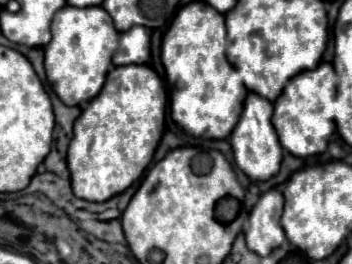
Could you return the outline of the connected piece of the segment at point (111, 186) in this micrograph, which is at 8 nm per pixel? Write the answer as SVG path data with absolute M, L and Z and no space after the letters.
M123 65L115 67L95 99L83 109L75 121L73 139L67 149L67 165L71 171L73 193L87 201L107 201L113 195L123 193L127 187L143 177L153 161L155 149L165 132L165 111L169 101L167 87L151 67L147 65Z

